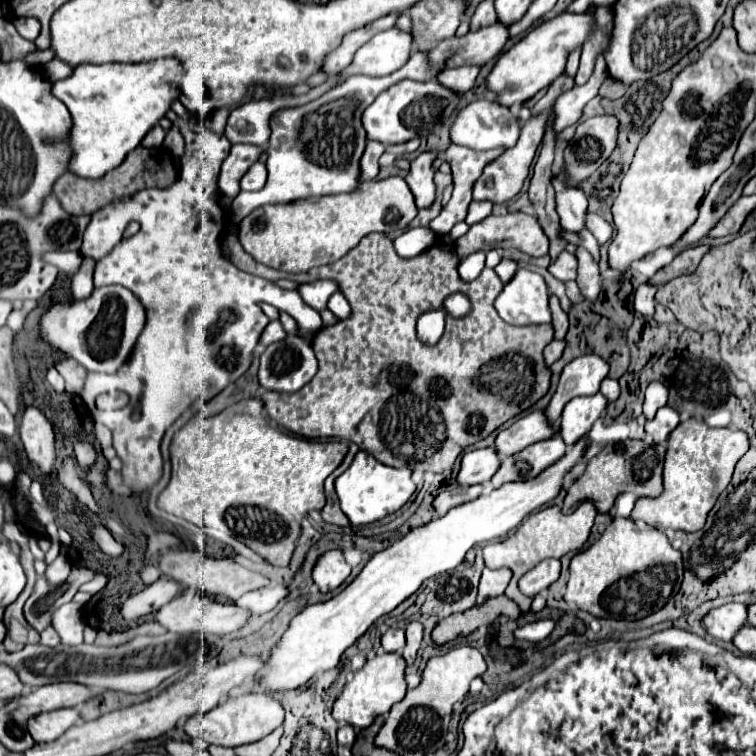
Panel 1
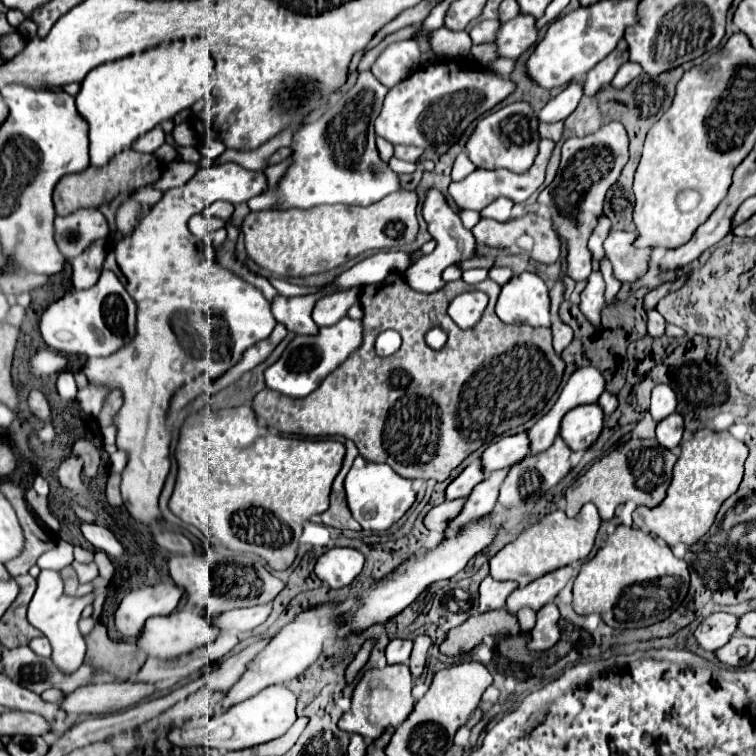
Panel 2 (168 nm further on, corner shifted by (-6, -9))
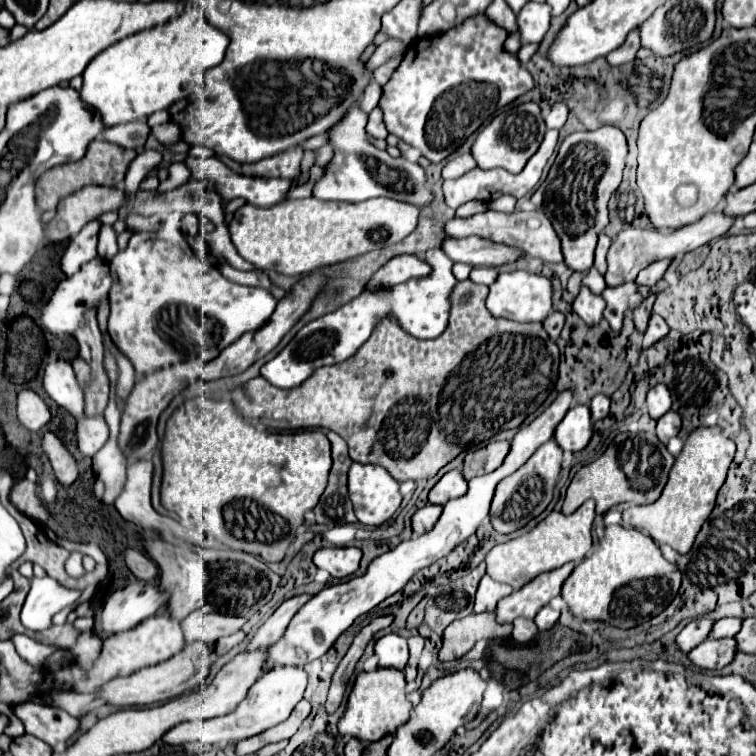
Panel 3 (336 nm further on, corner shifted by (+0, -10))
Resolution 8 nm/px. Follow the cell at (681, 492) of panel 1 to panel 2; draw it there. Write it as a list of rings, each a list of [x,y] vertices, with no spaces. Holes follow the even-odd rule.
[[[698,429],[692,439],[680,445],[680,457],[674,465],[666,499],[652,509],[638,507],[632,513],[634,525],[658,535],[668,545],[676,545],[678,541],[694,545],[702,535],[708,533],[722,503],[738,491],[746,459],[748,447],[734,439],[728,431],[716,433],[712,429]]]

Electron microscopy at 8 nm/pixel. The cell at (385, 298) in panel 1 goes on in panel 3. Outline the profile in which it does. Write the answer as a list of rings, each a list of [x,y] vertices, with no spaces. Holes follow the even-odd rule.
[[[464,280],[458,282],[452,294],[450,322],[438,338],[416,340],[394,320],[386,318],[350,360],[332,364],[330,368],[318,368],[318,372],[298,388],[274,388],[262,376],[234,388],[230,394],[236,410],[242,418],[262,422],[266,428],[334,430],[348,442],[350,458],[354,462],[384,466],[398,482],[428,480],[436,476],[442,466],[472,444],[484,442],[502,430],[518,428],[554,390],[560,356],[556,342],[548,336],[542,322],[520,324],[506,318],[494,318],[484,304],[488,294],[486,286]]]

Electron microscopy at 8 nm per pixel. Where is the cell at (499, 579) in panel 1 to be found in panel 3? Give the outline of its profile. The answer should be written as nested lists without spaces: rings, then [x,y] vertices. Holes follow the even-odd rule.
[[[484,576],[480,580],[478,592],[476,592],[476,602],[474,602],[474,612],[492,612],[496,610],[496,604],[500,598],[512,594],[512,588],[508,584],[500,584],[492,580],[490,576]]]

